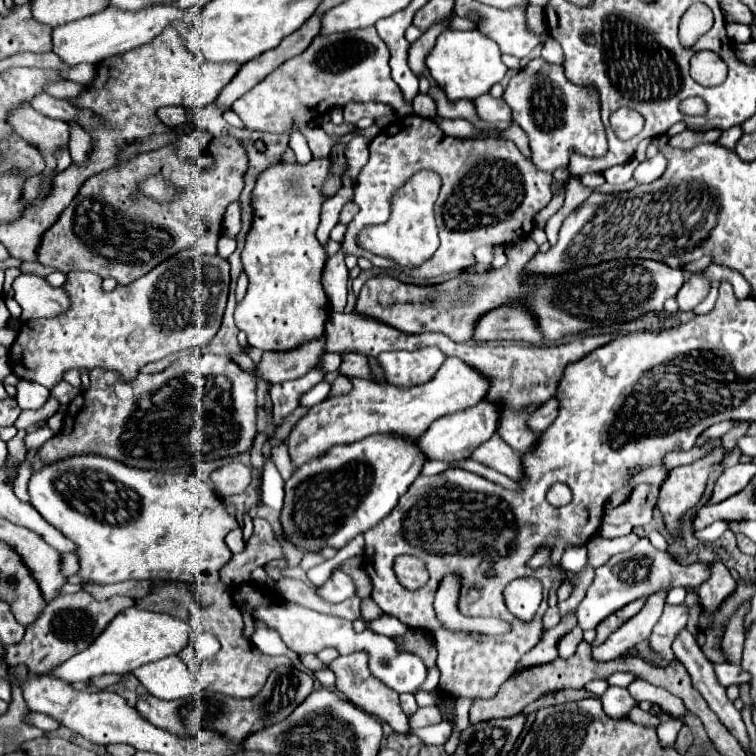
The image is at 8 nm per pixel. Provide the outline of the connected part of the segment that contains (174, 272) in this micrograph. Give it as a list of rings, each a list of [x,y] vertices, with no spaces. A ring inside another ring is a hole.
[[[189,249],[169,257],[149,271],[149,275],[129,285],[117,285],[111,293],[101,289],[99,275],[85,271],[67,273],[63,289],[71,301],[65,313],[47,319],[31,319],[21,325],[9,351],[13,373],[53,389],[69,369],[91,371],[101,367],[115,371],[125,383],[133,383],[147,363],[211,343],[221,327],[227,305],[229,261],[219,255],[209,257]]]

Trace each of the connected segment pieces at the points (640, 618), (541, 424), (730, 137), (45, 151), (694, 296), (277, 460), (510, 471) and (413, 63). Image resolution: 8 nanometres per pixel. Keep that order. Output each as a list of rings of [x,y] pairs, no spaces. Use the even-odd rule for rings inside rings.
[[[661,591],[657,595],[651,595],[647,599],[645,607],[635,617],[631,617],[613,635],[609,635],[609,639],[603,645],[593,647],[591,657],[595,661],[603,663],[603,661],[613,661],[613,659],[617,659],[617,657],[621,657],[625,653],[640,654],[639,650],[648,652],[645,654],[641,653],[641,655],[651,655],[649,654],[651,651],[648,649],[645,641],[648,641],[657,619],[661,617],[663,607],[665,607],[665,591]]]
[[[549,399],[527,417],[527,427],[533,433],[541,433],[555,417],[557,417],[557,399]]]
[[[735,125],[735,127],[729,127],[729,129],[725,129],[725,131],[723,131],[723,135],[721,135],[719,143],[721,143],[723,147],[735,149],[735,143],[737,143],[737,139],[739,139],[741,135],[743,135],[743,131],[741,131],[741,127],[739,127],[739,125]]]
[[[29,105],[19,107],[11,115],[9,121],[11,121],[15,133],[23,141],[37,147],[39,153],[45,157],[47,167],[43,173],[53,171],[55,163],[57,163],[55,151],[65,149],[69,145],[69,131],[71,131],[69,125],[63,121],[57,121],[57,119],[49,119]]]
[[[693,273],[689,277],[689,281],[677,293],[679,311],[693,311],[707,297],[709,289],[711,289],[709,281],[705,281],[703,277],[699,277],[699,273]]]
[[[281,443],[279,447],[277,445],[273,445],[271,447],[271,451],[269,451],[269,457],[271,457],[271,461],[275,463],[275,467],[279,469],[279,473],[281,473],[281,477],[287,481],[289,477],[291,477],[291,467],[289,467],[289,453],[287,453],[287,445],[285,443]]]
[[[493,435],[489,441],[485,441],[473,455],[469,457],[473,461],[479,461],[503,475],[507,475],[513,481],[521,481],[521,463],[519,463],[519,453],[515,453],[513,459],[513,449],[499,439],[499,435]]]
[[[439,23],[437,27],[429,29],[427,33],[423,33],[423,37],[419,37],[411,47],[409,47],[409,57],[407,57],[407,63],[409,63],[409,69],[415,73],[415,75],[421,75],[425,71],[425,55],[429,53],[429,49],[433,47],[433,39],[437,39],[437,35],[445,29],[445,23]]]

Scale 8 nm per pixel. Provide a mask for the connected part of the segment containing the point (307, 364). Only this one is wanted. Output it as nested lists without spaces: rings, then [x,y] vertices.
[[[325,337],[305,341],[289,351],[267,351],[263,353],[263,361],[259,363],[257,369],[261,379],[269,383],[299,379],[317,365],[319,355],[323,355],[323,351],[325,351]]]

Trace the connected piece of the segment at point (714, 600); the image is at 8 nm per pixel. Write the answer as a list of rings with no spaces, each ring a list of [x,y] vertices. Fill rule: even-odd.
[[[717,561],[717,563],[709,563],[709,581],[701,583],[701,603],[705,609],[717,609],[719,603],[733,593],[735,589],[735,579],[731,577],[729,569]]]

